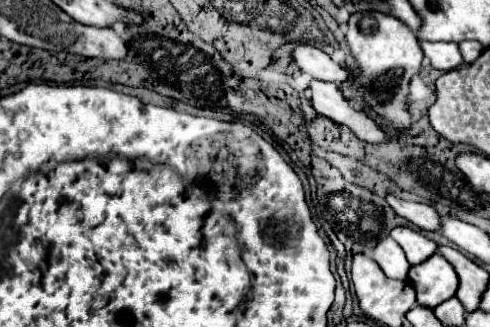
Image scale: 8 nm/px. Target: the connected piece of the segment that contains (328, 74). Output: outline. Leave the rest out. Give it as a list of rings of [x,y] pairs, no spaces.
[[[296,45],[292,55],[304,73],[312,75],[314,79],[334,81],[334,63],[330,57],[326,57],[326,53],[318,57],[306,57],[306,45]]]

